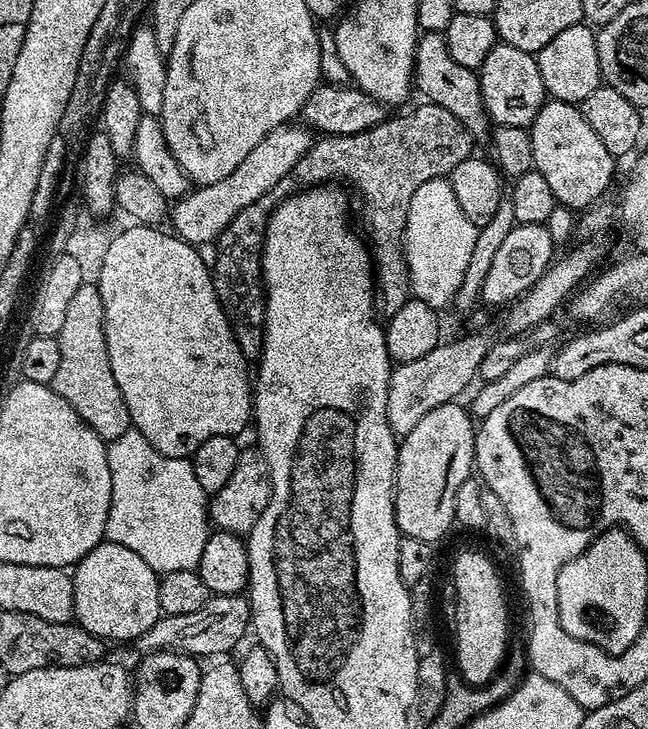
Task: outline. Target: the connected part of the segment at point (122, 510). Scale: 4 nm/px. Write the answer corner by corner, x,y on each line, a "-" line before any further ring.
135,430
122,434
122,438
114,438
107,449
112,501
106,518
106,539
118,546
126,546
126,550
134,550
134,554
138,554
138,558
142,558
142,562
157,574
199,569
202,546
210,535
210,496
198,483
191,459
167,456
154,450
154,446
150,446
150,442

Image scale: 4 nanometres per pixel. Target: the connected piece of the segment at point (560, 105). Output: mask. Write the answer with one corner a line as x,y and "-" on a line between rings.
549,99
530,126
534,142
535,171
546,178
550,190
554,190
557,204
565,204
573,210
587,210
601,199
600,196
612,184
617,161
602,146
598,134
590,130
590,122
575,104

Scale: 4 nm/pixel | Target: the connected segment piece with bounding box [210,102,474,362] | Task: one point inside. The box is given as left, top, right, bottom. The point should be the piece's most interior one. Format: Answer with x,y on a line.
387,163

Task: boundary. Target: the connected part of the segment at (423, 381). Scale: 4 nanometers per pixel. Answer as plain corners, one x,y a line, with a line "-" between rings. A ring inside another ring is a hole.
476,332
473,336
464,336
461,340
441,342
430,354
417,358
415,362
396,364
390,374
390,390
386,394
386,418
390,422
392,432
403,438
418,426
418,418
426,418
430,410
443,404
453,403
468,388
468,383
477,379
482,358
492,348
493,337
484,332

